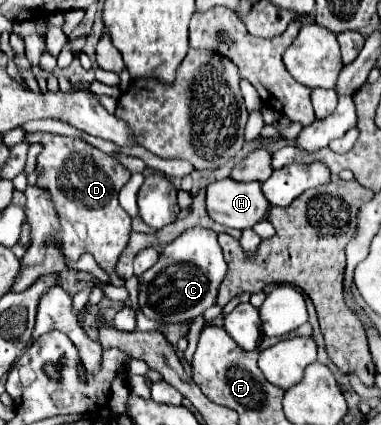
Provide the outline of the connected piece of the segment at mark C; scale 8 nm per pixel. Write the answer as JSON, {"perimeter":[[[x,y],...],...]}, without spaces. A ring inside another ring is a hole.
{"perimeter":[[[194,227],[166,245],[154,267],[138,277],[138,303],[142,313],[160,323],[192,321],[208,307],[216,303],[218,285],[226,275],[226,261],[216,241],[216,233],[210,229]]]}

